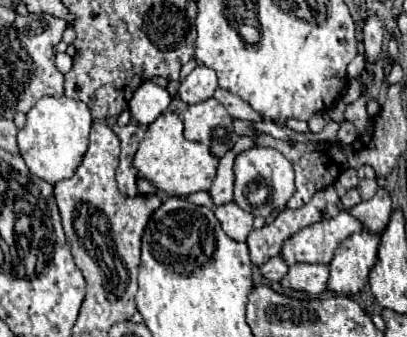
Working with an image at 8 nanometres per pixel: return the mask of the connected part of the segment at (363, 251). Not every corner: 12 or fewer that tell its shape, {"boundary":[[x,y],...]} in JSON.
{"boundary":[[378,235],[344,239],[328,265],[326,289],[358,293],[376,263]]}

